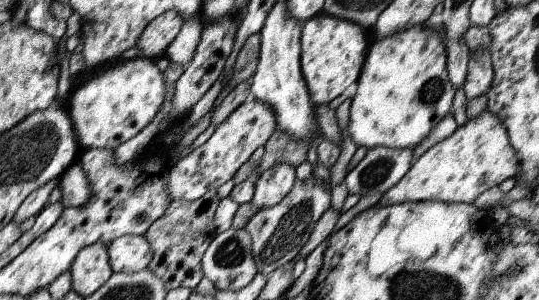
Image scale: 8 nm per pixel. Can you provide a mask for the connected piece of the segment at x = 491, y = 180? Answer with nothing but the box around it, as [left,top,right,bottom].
[377,109,521,206]

